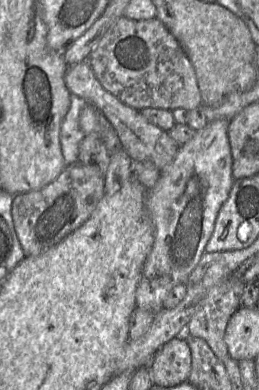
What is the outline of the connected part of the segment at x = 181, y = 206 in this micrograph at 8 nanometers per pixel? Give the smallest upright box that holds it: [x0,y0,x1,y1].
[136,119,235,314]

